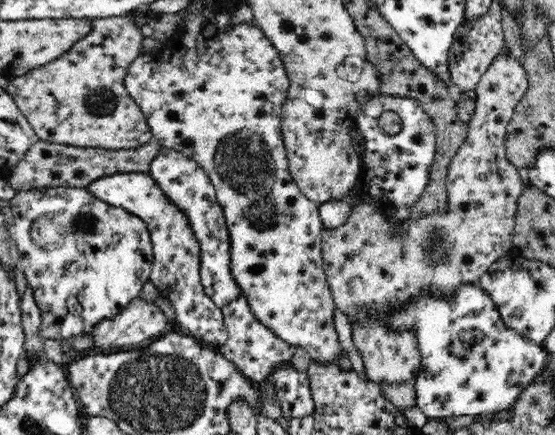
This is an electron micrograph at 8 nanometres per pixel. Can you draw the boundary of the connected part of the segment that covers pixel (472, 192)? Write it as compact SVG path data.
M509 51L499 52L499 56L487 66L474 90L476 107L471 120L467 122L467 138L462 141L456 156L447 166L445 182L448 207L444 211L391 223L378 208L356 200L346 223L332 229L323 227L321 257L327 284L335 308L351 316L352 339L363 358L368 381L403 384L416 379L420 373L422 358L413 329L395 331L385 325L385 314L391 312L391 308L413 302L421 292L430 292L433 296L451 296L461 284L479 285L480 276L513 247L512 232L518 211L518 198L525 189L526 181L521 178L519 169L507 159L505 139L507 124L518 102L525 96L528 84L523 65L509 57Z

